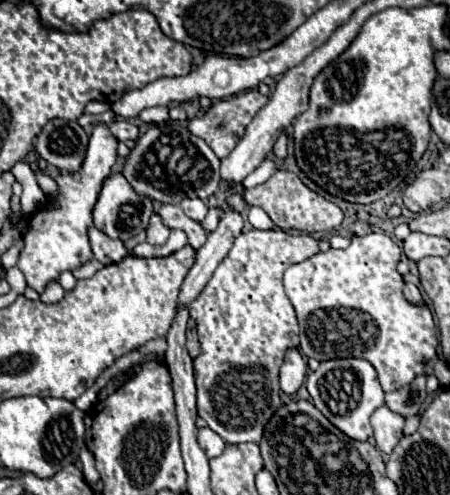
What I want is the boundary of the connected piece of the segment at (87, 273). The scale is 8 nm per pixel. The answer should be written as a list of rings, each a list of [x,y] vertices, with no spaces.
[[[92,259],[82,267],[73,271],[72,273],[76,279],[88,279],[94,276],[96,271],[99,271],[100,269],[102,269],[102,267],[104,267],[104,265],[102,265],[96,259]]]

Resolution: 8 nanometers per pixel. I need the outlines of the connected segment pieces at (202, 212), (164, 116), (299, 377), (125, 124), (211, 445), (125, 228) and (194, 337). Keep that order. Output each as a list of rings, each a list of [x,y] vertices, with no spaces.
[[[184,199],[184,201],[180,203],[180,207],[182,207],[184,213],[186,213],[190,219],[194,219],[194,221],[202,221],[202,219],[206,217],[206,213],[208,213],[208,207],[204,205],[202,199]]]
[[[167,106],[147,108],[141,111],[137,118],[148,124],[161,124],[169,119],[169,109]]]
[[[290,347],[280,365],[280,387],[284,393],[292,395],[304,383],[308,373],[308,363],[298,347]]]
[[[116,119],[116,121],[112,121],[110,123],[110,129],[112,129],[112,133],[114,133],[114,137],[118,139],[118,141],[126,141],[126,139],[138,139],[138,127],[136,127],[136,123],[132,123],[132,121],[128,121],[128,119]]]
[[[210,427],[200,429],[200,433],[198,433],[198,443],[200,443],[200,447],[204,449],[204,453],[206,453],[208,457],[218,457],[218,455],[224,451],[224,447],[226,447],[224,439],[222,439],[218,433],[214,433]]]
[[[114,173],[110,175],[100,189],[100,195],[96,199],[96,205],[92,209],[92,219],[94,219],[94,227],[98,227],[102,233],[106,233],[112,239],[120,239],[120,241],[128,241],[132,237],[136,237],[142,229],[146,229],[150,215],[154,213],[152,209],[152,199],[148,197],[140,197],[136,193],[132,193],[132,187],[128,185],[128,181],[124,179],[122,173]]]
[[[190,319],[188,323],[188,333],[186,333],[186,347],[190,357],[194,359],[200,353],[200,341],[198,341],[198,333],[196,333],[196,321]]]

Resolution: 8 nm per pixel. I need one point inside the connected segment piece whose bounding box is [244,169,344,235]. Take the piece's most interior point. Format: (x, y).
(291, 205)

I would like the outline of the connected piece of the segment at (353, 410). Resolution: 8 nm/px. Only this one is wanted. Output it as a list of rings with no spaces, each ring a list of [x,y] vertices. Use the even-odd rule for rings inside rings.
[[[348,357],[322,361],[320,367],[308,375],[306,387],[316,409],[320,409],[324,417],[332,421],[332,425],[336,425],[350,439],[368,441],[368,437],[372,435],[370,415],[384,405],[384,391],[380,387],[376,369],[366,359]]]

